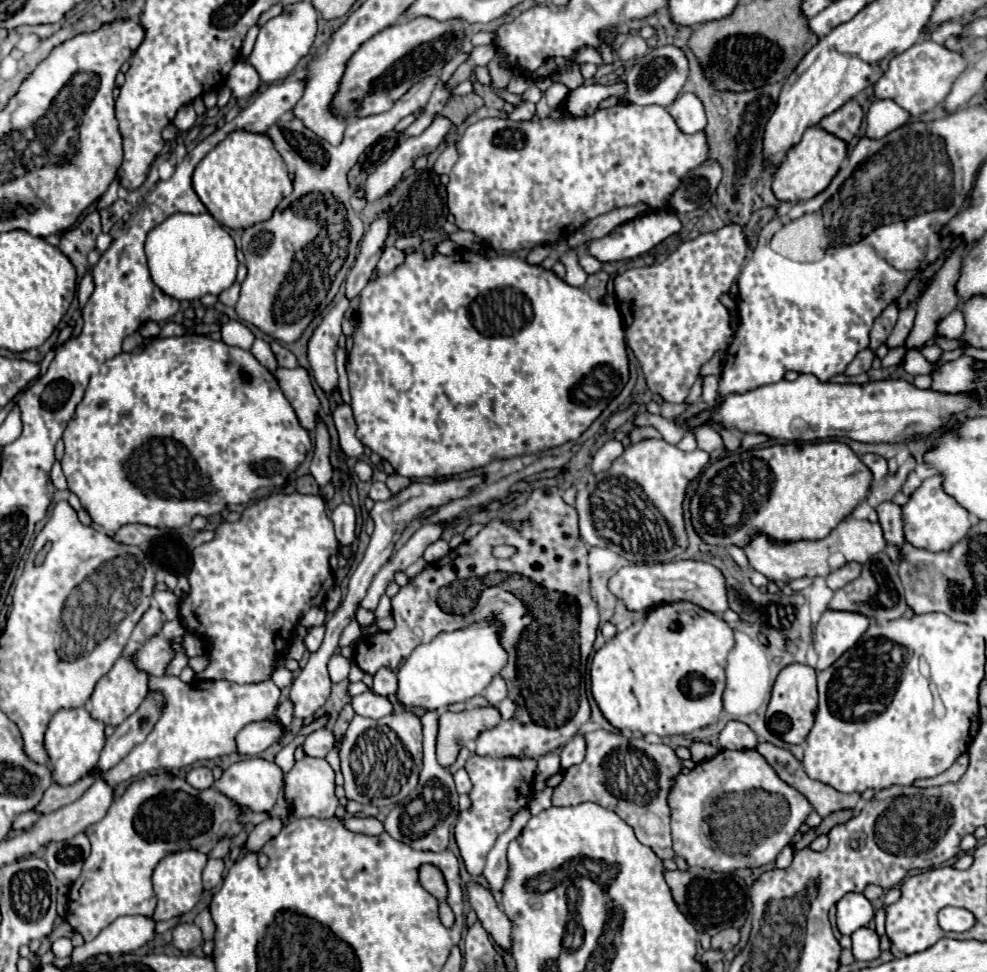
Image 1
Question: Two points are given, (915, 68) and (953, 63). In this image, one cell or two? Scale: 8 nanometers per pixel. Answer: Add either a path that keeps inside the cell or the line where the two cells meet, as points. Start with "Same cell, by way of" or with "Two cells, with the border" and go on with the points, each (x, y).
Same cell, by way of (935, 74)

